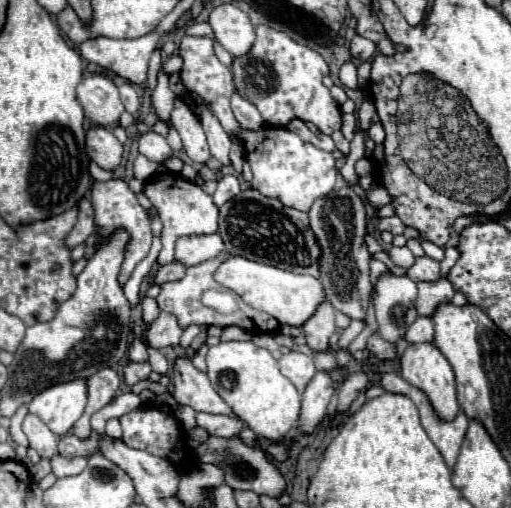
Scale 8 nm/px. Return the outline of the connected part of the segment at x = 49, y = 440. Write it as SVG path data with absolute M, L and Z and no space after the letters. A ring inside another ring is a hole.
M28 414L24 418L24 424L22 424L28 440L30 440L30 448L34 448L42 458L46 460L52 460L52 456L56 456L56 442L58 438L50 432L50 428L46 428L46 424L34 416L34 414Z

